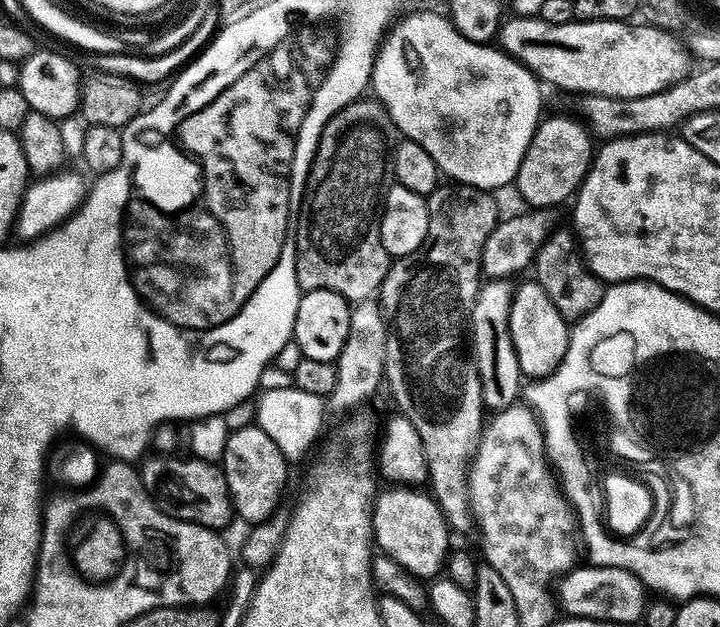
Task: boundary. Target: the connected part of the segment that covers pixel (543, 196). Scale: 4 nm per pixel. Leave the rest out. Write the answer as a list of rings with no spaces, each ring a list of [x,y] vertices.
[[[552,116],[541,119],[536,125],[534,138],[530,138],[530,146],[526,146],[526,154],[518,166],[518,174],[514,181],[514,189],[525,200],[529,209],[555,209],[555,204],[560,204],[563,200],[571,201],[575,197],[584,175],[592,166],[594,155],[594,140],[585,128],[583,123],[578,120],[571,120],[568,116]]]

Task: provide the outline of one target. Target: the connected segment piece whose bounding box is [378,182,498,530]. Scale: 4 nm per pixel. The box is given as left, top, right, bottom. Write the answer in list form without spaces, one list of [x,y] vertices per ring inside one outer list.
[[[448,182],[436,187],[426,198],[428,237],[424,240],[422,257],[428,264],[412,264],[412,256],[393,259],[378,293],[378,303],[388,327],[384,363],[386,388],[392,391],[400,407],[397,408],[399,415],[406,417],[414,430],[418,430],[418,438],[422,438],[422,450],[428,463],[430,495],[444,511],[444,519],[452,530],[470,524],[467,468],[486,422],[482,382],[470,347],[470,317],[482,283],[482,250],[498,221],[496,200],[492,196],[495,195],[491,191],[469,184]]]

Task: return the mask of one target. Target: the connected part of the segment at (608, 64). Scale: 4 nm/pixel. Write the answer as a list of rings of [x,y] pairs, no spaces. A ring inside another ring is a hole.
[[[513,15],[511,19],[512,20],[505,19],[503,23],[501,23],[498,33],[499,47],[503,49],[503,51],[507,52],[509,56],[514,57],[518,63],[523,64],[525,68],[528,68],[533,74],[539,77],[545,85],[553,84],[554,87],[565,88],[568,92],[580,92],[579,95],[582,96],[600,95],[604,97],[612,97],[614,99],[634,99],[664,91],[665,89],[668,89],[668,87],[681,81],[681,79],[685,78],[685,76],[690,72],[690,66],[688,66],[688,58],[690,59],[690,54],[685,48],[685,45],[673,33],[657,26],[648,25],[644,22],[636,22],[636,25],[632,25],[632,22],[622,20],[576,20],[571,24],[551,24],[550,22],[537,18],[536,16],[517,15]]]

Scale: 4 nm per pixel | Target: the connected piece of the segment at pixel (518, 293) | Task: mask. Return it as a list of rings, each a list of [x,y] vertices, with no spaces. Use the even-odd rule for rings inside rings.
[[[529,282],[521,288],[519,285],[513,291],[508,329],[514,342],[514,350],[518,354],[521,377],[531,378],[533,381],[543,380],[562,362],[568,349],[570,324],[562,318],[562,314],[558,314],[558,306],[550,302],[550,294],[546,294],[540,284]]]

